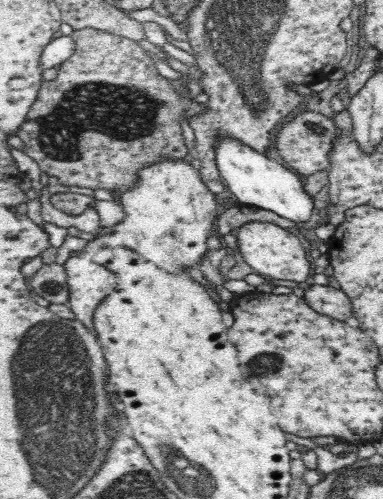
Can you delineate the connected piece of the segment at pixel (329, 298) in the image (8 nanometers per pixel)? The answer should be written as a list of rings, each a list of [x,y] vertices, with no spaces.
[[[312,285],[304,290],[303,299],[314,311],[330,318],[346,321],[353,315],[346,293],[330,285]]]

